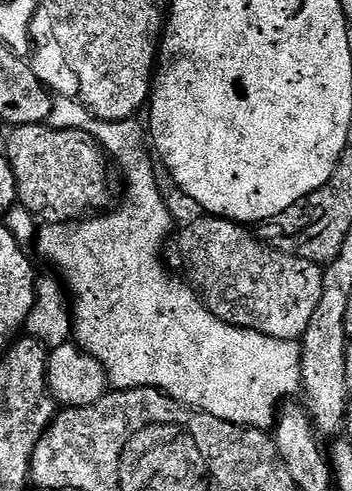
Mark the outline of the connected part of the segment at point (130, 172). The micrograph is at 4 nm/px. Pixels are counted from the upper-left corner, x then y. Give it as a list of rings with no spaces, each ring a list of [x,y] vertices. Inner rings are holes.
[[[54,99],[49,126],[58,131],[83,131],[91,135],[126,178],[126,200],[118,208],[72,223],[47,223],[38,235],[39,253],[58,267],[74,298],[73,338],[103,366],[109,386],[115,391],[155,387],[186,407],[220,417],[220,421],[255,429],[273,428],[283,404],[303,390],[302,344],[226,324],[209,311],[189,282],[181,283],[166,272],[161,263],[162,246],[174,227],[174,215],[162,200],[158,175],[154,172],[155,160],[148,150],[148,135],[138,122],[137,118],[119,123],[95,119],[78,99]]]

